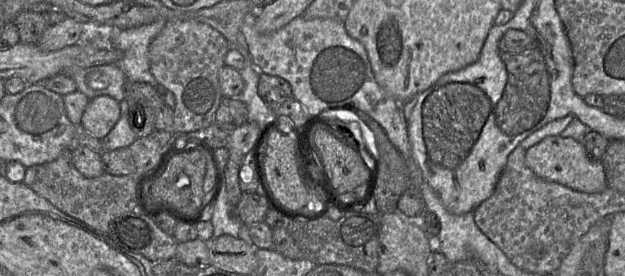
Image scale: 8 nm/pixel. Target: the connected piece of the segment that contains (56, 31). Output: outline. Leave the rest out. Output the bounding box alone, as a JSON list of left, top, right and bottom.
[36,18,83,51]

